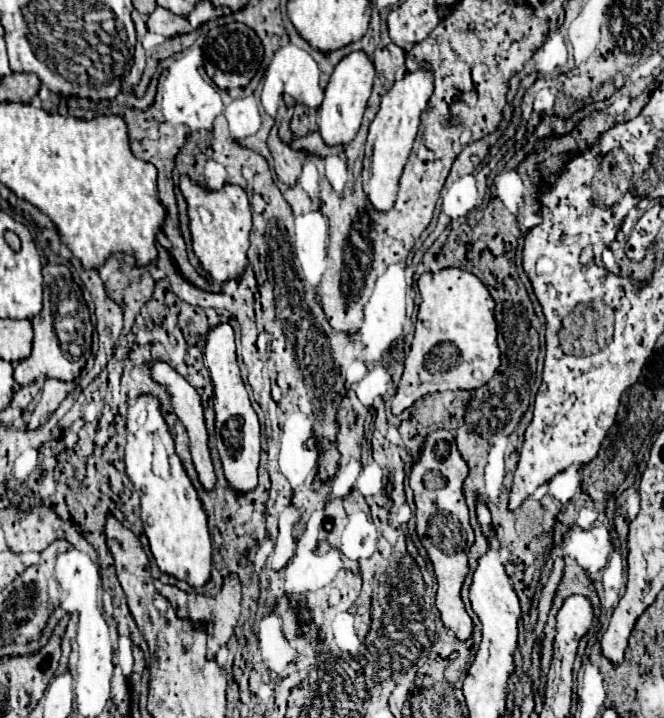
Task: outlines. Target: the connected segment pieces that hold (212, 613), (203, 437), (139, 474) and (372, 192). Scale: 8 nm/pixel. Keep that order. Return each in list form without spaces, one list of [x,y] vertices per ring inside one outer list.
[[[235,573],[227,575],[219,595],[215,595],[215,597],[207,597],[207,595],[201,595],[201,593],[185,593],[185,591],[177,589],[175,585],[163,585],[159,589],[159,593],[171,601],[171,605],[175,607],[179,617],[187,617],[187,619],[207,623],[207,627],[209,627],[207,629],[207,637],[209,637],[207,639],[207,655],[209,655],[209,659],[213,659],[215,653],[219,651],[219,647],[223,647],[229,641],[229,637],[233,635],[233,629],[235,629],[237,619],[239,619],[239,611],[241,611],[241,583],[239,583],[239,577]]]
[[[157,361],[157,363],[151,363],[151,375],[157,383],[161,385],[167,385],[169,393],[171,393],[171,401],[173,401],[173,407],[175,407],[175,413],[177,417],[183,421],[187,433],[189,433],[189,439],[191,439],[191,457],[193,457],[193,463],[195,463],[195,469],[197,469],[197,475],[199,475],[199,481],[203,483],[205,489],[213,489],[215,485],[215,473],[213,473],[213,463],[211,463],[211,455],[209,455],[209,435],[207,435],[207,427],[205,427],[205,417],[203,417],[203,405],[201,405],[201,397],[199,393],[175,371],[171,369],[167,363],[163,361]]]
[[[139,395],[127,409],[125,467],[141,495],[141,521],[159,569],[193,587],[203,587],[211,575],[207,513],[175,451],[175,441],[163,417],[161,401],[153,395]]]
[[[419,69],[415,73],[405,73],[405,77],[401,81],[395,81],[393,89],[383,97],[377,117],[369,125],[365,159],[363,159],[363,191],[373,209],[379,213],[389,211],[397,199],[399,177],[411,153],[411,145],[419,129],[419,117],[427,109],[431,93],[433,93],[431,71]]]

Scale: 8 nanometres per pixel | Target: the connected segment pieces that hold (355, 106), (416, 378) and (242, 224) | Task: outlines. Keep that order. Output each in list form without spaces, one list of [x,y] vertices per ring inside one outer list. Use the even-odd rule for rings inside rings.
[[[355,51],[355,53],[347,55],[335,67],[331,81],[325,89],[325,99],[319,107],[319,133],[325,141],[325,145],[337,147],[337,145],[345,145],[345,143],[353,141],[353,137],[359,131],[367,99],[371,95],[373,77],[375,77],[375,67],[373,67],[369,55],[365,55],[363,51]]]
[[[463,269],[423,273],[419,277],[419,293],[423,299],[419,305],[415,333],[419,335],[419,339],[413,339],[413,347],[405,359],[405,371],[397,387],[397,395],[391,403],[395,415],[403,413],[419,397],[433,391],[481,389],[493,379],[495,371],[501,365],[501,351],[497,345],[497,321],[493,313],[495,301],[489,295],[487,287],[479,281],[479,277]]]
[[[187,175],[181,177],[179,187],[189,203],[193,251],[197,253],[203,267],[217,283],[241,279],[247,269],[247,249],[251,231],[251,209],[247,193],[239,185],[225,185],[219,191],[203,191]]]

